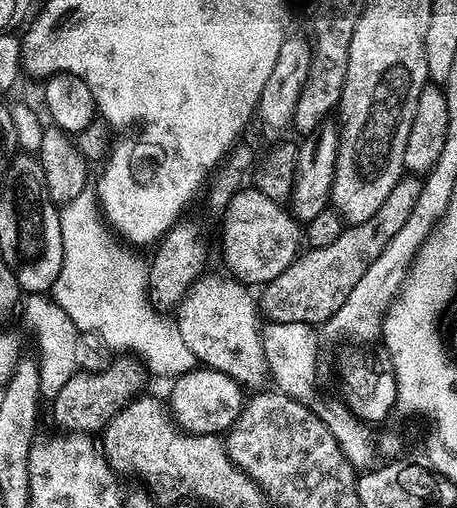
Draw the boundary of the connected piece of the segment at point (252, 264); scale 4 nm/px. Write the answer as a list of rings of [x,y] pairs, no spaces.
[[[254,185],[244,186],[233,196],[223,210],[221,222],[223,263],[231,270],[228,271],[230,278],[238,279],[244,285],[272,283],[274,279],[281,277],[281,273],[285,273],[285,269],[289,269],[300,250],[300,224],[280,204],[273,202]]]

